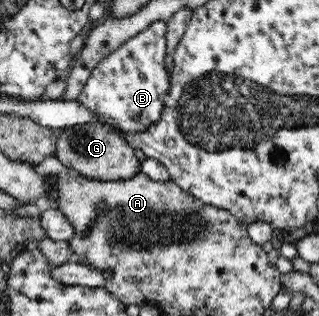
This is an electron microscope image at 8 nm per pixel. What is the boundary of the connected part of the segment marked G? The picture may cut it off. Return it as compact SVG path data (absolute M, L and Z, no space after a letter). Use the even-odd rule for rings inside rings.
M84 124L63 128L58 137L55 155L66 169L95 181L127 180L137 174L135 150L127 142L101 125Z

